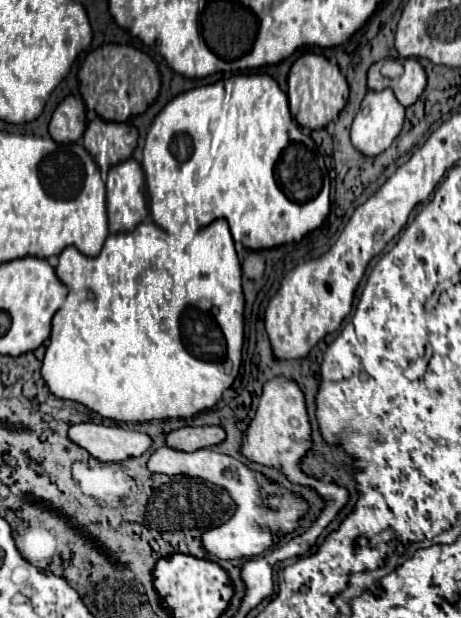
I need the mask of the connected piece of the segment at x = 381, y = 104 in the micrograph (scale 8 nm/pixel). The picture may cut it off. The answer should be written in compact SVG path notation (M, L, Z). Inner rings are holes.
M391 89L383 91L369 91L361 103L361 109L351 125L351 143L363 157L377 157L387 151L393 139L399 135L405 119L405 107L395 99Z

